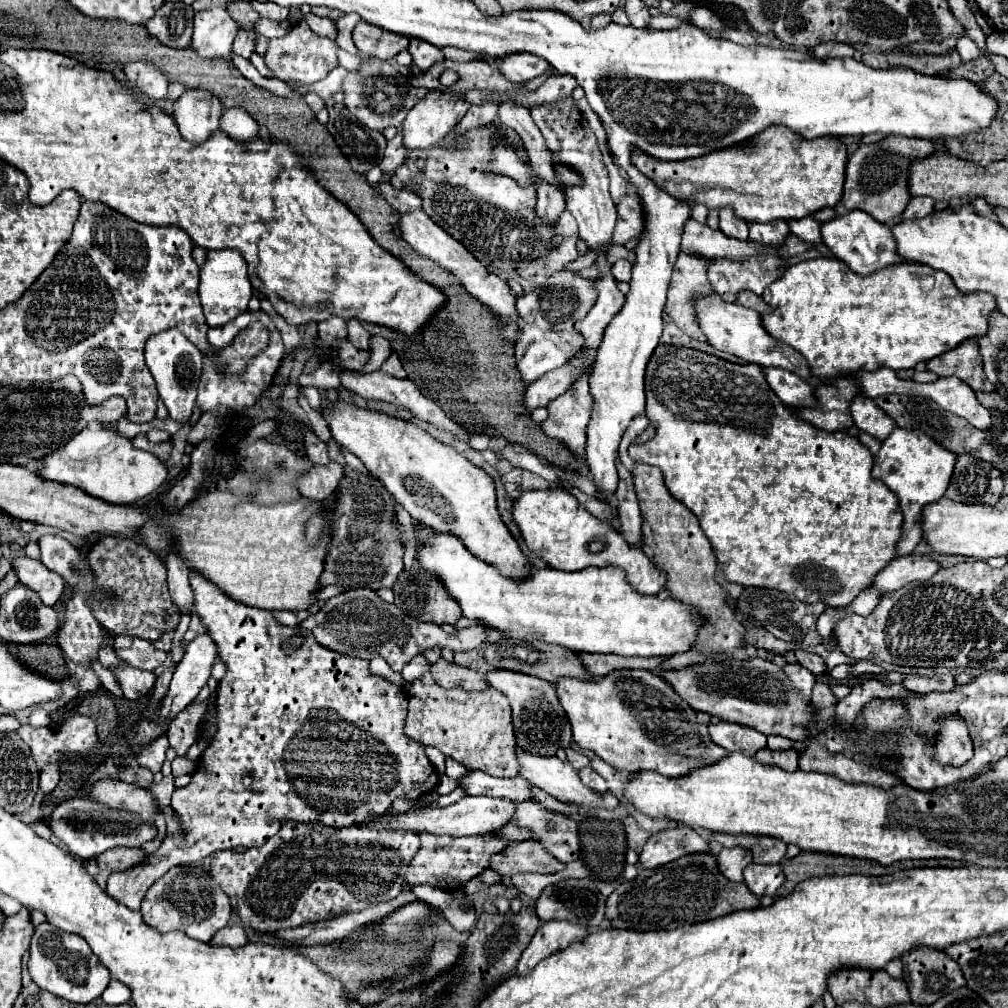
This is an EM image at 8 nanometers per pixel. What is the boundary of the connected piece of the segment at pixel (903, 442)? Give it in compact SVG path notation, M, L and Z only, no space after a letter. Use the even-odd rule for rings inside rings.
M896 428L884 442L880 448L880 454L874 462L874 478L882 480L900 500L902 504L902 512L904 515L902 538L896 544L896 556L908 556L913 552L916 545L922 539L922 530L920 522L922 517L922 506L930 504L930 502L938 502L948 484L950 484L950 476L954 470L954 462L956 456L950 454L948 450L944 450L942 446L938 446L930 436L918 432L918 430L902 430ZM884 460L892 462L892 474L882 474L882 464Z

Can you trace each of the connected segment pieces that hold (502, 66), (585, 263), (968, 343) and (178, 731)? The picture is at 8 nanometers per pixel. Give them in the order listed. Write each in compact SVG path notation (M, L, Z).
M508 54L496 60L498 72L510 82L528 82L550 70L550 64L536 54Z
M588 250L588 254L586 256L578 256L574 262L570 262L570 264L566 264L564 266L564 270L572 270L572 272L580 272L580 270L584 270L584 268L590 268L592 266L592 262L594 262L594 252L590 252Z
M974 338L964 340L954 350L928 360L928 370L938 376L958 376L976 392L992 392L994 386L986 380L982 360L978 354L978 344Z
M210 700L192 702L190 706L186 706L186 710L182 710L170 722L166 736L168 736L170 746L176 750L178 756L184 756L188 752L188 748L192 744L196 744L198 732L200 732L200 722L208 714L208 710L210 710Z

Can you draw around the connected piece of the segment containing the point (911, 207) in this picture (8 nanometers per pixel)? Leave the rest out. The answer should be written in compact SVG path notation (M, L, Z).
M920 196L920 198L912 198L910 204L906 206L906 210L900 214L898 220L910 220L910 218L924 218L926 214L930 214L934 210L934 200Z

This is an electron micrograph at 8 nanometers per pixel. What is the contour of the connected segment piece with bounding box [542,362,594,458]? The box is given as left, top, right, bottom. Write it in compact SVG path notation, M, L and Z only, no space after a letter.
M594 362L588 366L586 374L566 390L548 402L548 418L542 422L542 430L548 438L560 440L576 458L584 456L586 446L586 428L590 424L590 408L594 398L590 398L590 370Z

